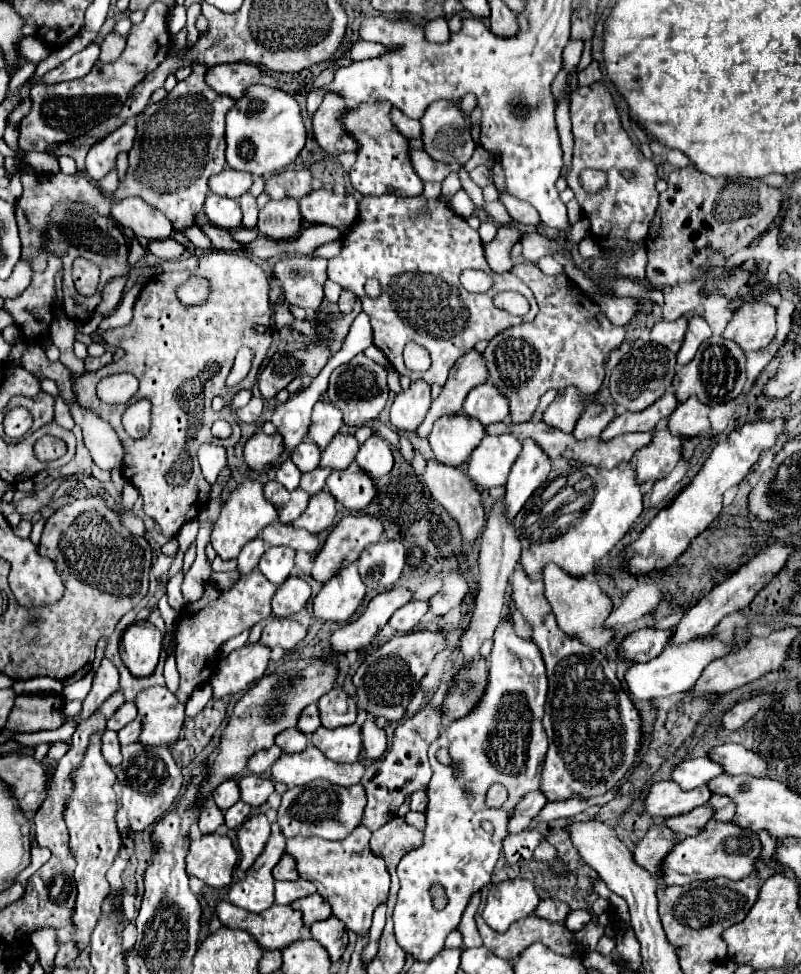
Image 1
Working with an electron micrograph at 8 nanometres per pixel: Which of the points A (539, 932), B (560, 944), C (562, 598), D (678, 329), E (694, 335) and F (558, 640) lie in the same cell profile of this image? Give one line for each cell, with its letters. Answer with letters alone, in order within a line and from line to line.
A B
C
D
E
F

